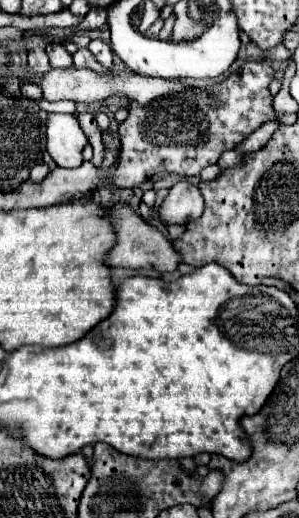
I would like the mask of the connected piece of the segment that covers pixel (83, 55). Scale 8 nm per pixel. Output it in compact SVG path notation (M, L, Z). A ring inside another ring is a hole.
M78 48L78 52L74 54L74 66L76 68L88 68L88 70L94 70L98 74L108 74L110 68L104 68L88 48Z

